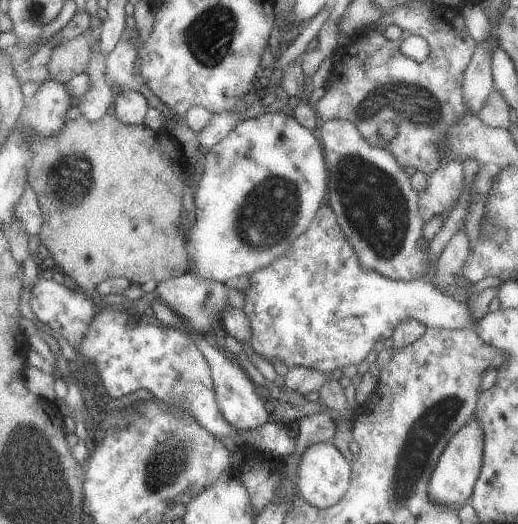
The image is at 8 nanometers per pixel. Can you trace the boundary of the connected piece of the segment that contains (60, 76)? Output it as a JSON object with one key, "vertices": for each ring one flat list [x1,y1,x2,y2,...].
{"vertices":[[89,27,78,36,53,47,46,64,48,79,65,84,71,77,84,72,97,37,98,32]]}

